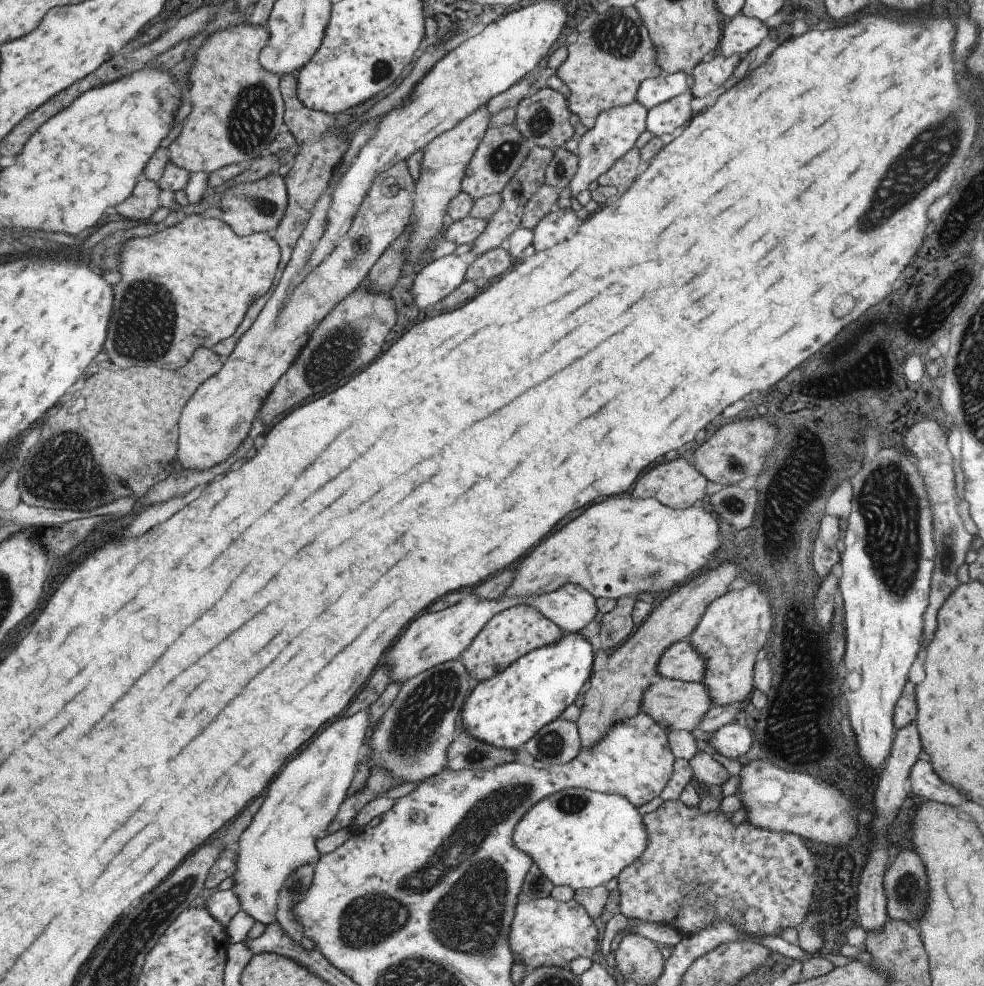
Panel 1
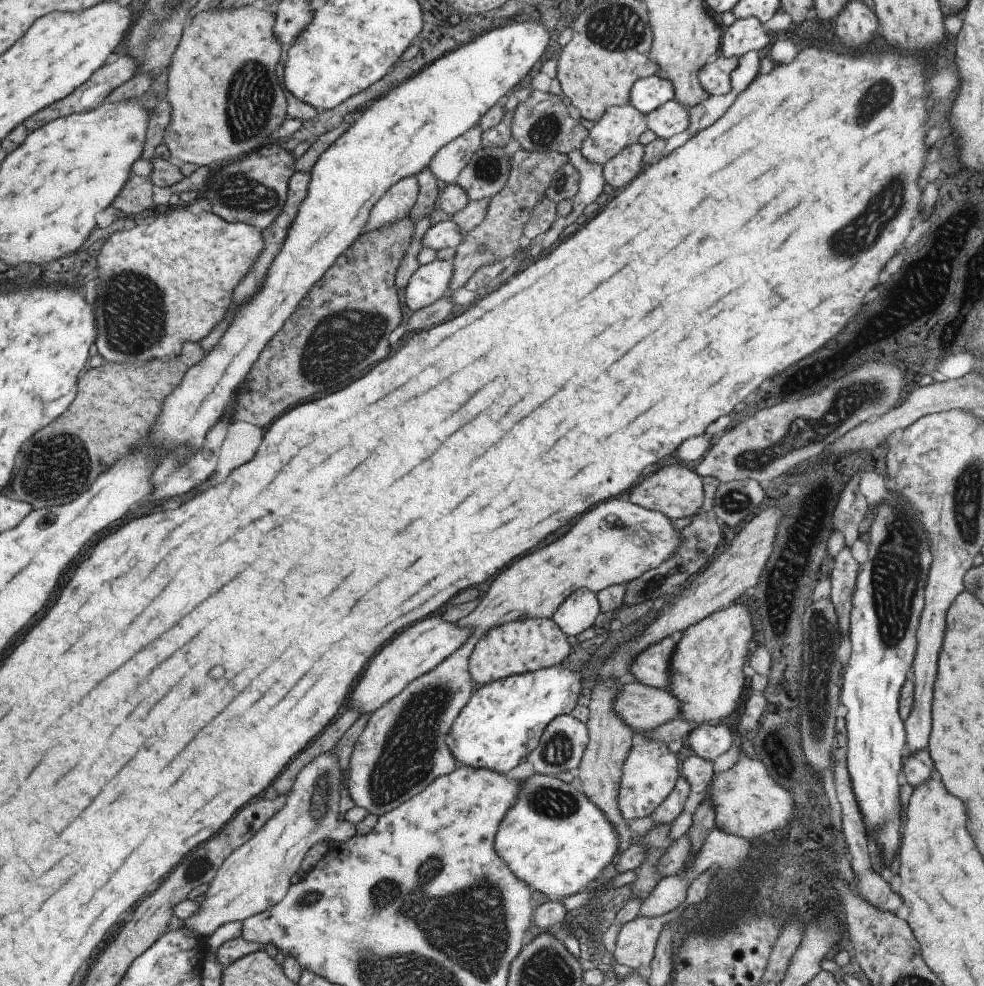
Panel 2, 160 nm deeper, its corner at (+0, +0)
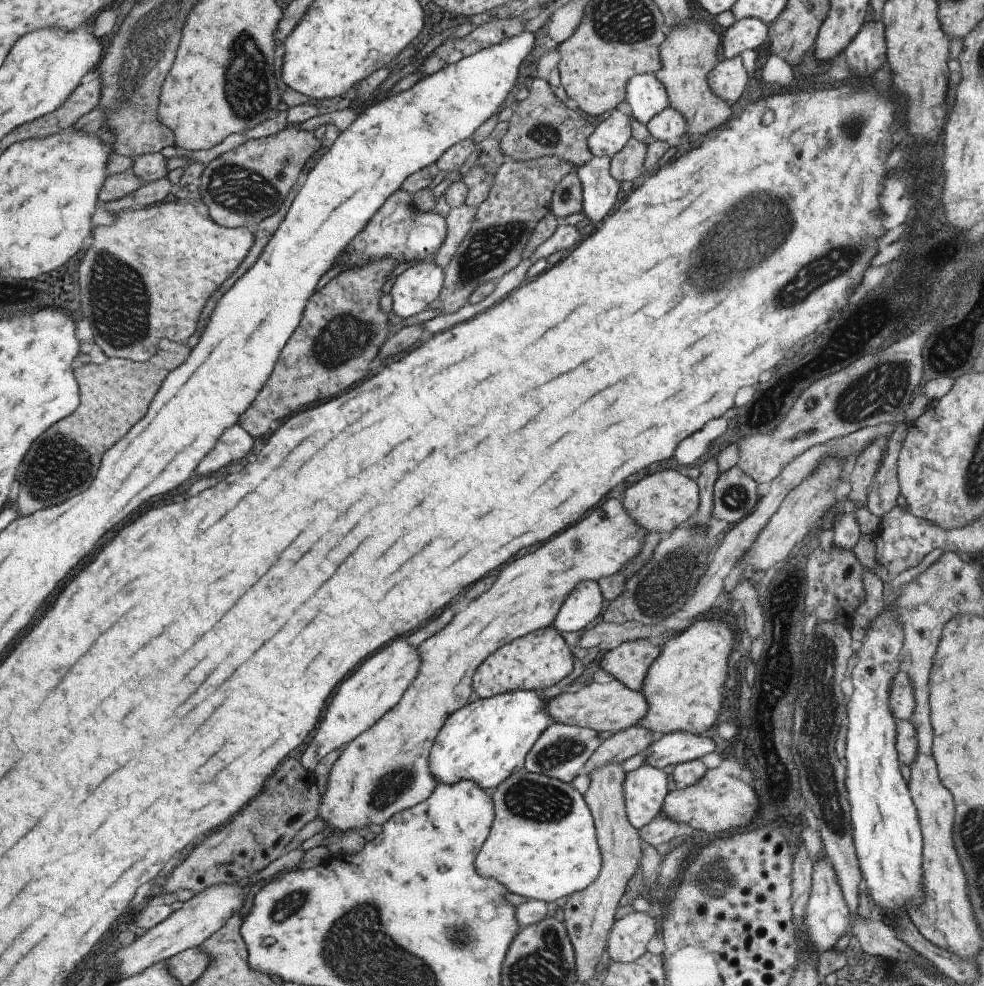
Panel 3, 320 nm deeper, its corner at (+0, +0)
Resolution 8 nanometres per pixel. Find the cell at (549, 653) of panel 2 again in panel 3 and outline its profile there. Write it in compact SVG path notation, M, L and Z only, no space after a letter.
M547 627L527 633L500 646L483 660L472 676L472 689L479 699L513 691L541 692L571 672L573 658L570 649L555 629Z

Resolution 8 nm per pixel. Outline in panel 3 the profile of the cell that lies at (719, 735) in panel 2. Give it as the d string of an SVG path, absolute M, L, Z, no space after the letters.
M674 732L661 735L657 738L655 737L647 750L648 752L645 752L644 764L649 764L653 768L663 770L665 766L675 766L679 763L699 759L701 756L715 751L715 746L713 746L713 741L709 738L689 733Z

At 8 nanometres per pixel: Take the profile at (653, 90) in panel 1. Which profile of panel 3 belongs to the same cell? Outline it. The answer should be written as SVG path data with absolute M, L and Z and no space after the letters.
M652 73L633 75L625 85L624 100L633 118L646 125L652 116L668 106L668 98L663 85Z

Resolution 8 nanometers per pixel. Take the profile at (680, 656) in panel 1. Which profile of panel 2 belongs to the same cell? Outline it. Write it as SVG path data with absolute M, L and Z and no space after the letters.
M669 637L650 644L632 658L628 672L639 684L665 689L668 685L668 664L674 646L675 642Z

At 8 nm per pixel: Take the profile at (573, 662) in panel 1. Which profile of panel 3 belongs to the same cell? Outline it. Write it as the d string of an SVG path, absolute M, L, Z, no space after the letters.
M513 691L495 695L488 699L478 699L452 712L437 731L428 754L429 774L444 785L459 781L472 781L481 790L490 792L513 771L521 769L524 758L537 737L551 724L544 711L546 700L535 691Z

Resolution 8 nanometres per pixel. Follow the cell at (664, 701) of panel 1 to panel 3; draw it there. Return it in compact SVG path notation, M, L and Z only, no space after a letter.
M618 680L590 683L577 692L564 692L546 700L544 711L553 723L573 725L597 732L617 732L633 726L645 714L646 700L639 691L629 690Z

